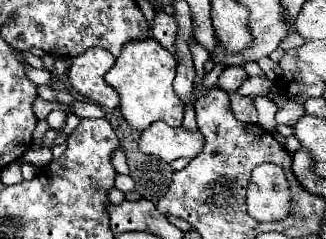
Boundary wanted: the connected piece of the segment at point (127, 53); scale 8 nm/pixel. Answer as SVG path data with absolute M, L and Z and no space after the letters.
M144 39L124 45L124 53L116 57L114 67L106 73L106 83L120 95L120 113L136 131L144 131L156 121L164 121L170 127L180 127L184 117L184 103L176 97L172 81L176 75L176 59L158 41Z

